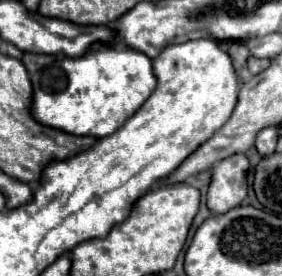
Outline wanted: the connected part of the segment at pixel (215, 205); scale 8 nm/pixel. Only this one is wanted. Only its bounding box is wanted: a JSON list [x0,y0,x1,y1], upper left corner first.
[206,155,248,213]

